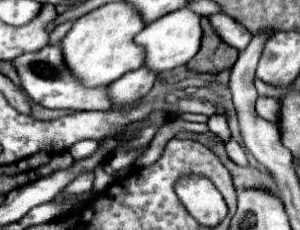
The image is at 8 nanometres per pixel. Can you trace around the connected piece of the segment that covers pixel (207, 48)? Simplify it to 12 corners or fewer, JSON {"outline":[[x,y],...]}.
{"outline":[[202,18],[202,44],[190,72],[218,74],[238,58]]}

